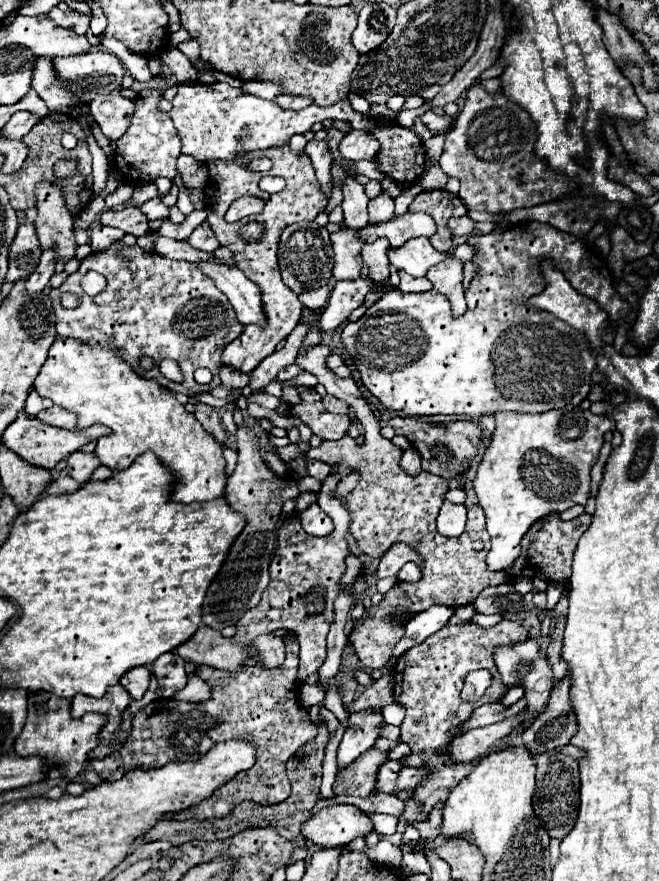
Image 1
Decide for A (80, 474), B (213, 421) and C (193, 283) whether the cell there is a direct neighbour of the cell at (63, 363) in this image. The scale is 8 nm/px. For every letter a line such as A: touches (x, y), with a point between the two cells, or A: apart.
A: touches (98, 458)
B: touches (207, 430)
C: touches (116, 356)

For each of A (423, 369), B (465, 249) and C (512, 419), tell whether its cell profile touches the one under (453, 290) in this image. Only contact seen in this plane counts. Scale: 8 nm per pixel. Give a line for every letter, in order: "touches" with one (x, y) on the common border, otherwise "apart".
A: touches (449, 302)
B: touches (457, 259)
C: apart

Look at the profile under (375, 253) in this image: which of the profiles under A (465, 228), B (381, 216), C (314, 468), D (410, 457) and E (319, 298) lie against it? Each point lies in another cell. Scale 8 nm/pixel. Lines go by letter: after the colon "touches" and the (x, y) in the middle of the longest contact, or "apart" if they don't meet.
A: apart
B: apart
C: apart
D: apart
E: apart

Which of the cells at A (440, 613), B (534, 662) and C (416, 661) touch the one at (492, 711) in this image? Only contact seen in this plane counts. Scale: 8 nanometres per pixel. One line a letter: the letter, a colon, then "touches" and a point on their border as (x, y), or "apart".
A: apart
B: touches (526, 702)
C: touches (475, 710)

